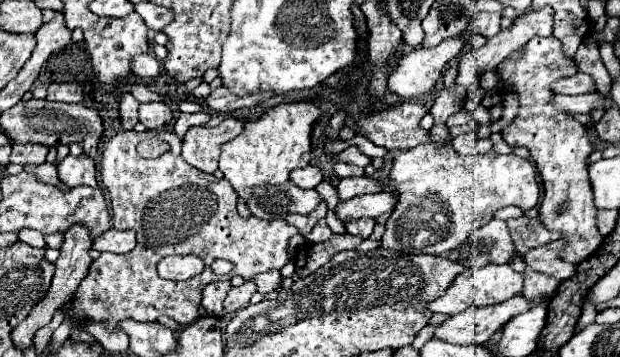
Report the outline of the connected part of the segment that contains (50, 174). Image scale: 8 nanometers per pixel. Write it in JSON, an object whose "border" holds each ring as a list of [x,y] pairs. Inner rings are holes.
{"border":[[[48,163],[34,167],[34,169],[32,169],[32,173],[34,173],[38,179],[42,179],[44,183],[48,183],[48,185],[54,185],[54,187],[56,187],[56,189],[60,189],[60,191],[66,191],[66,189],[68,189],[68,185],[64,185],[64,183],[58,179],[58,173],[56,173],[56,169],[54,169],[54,167],[50,167]]]}

